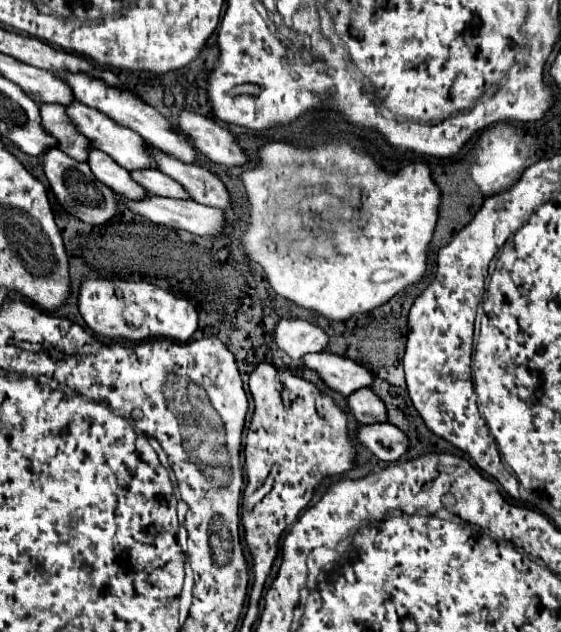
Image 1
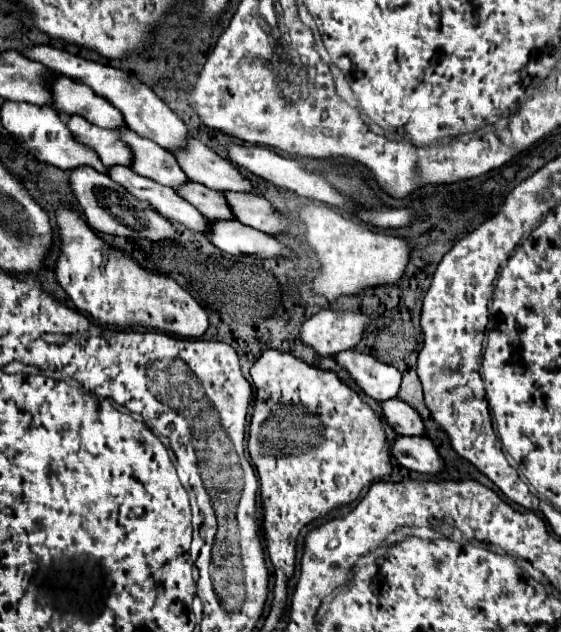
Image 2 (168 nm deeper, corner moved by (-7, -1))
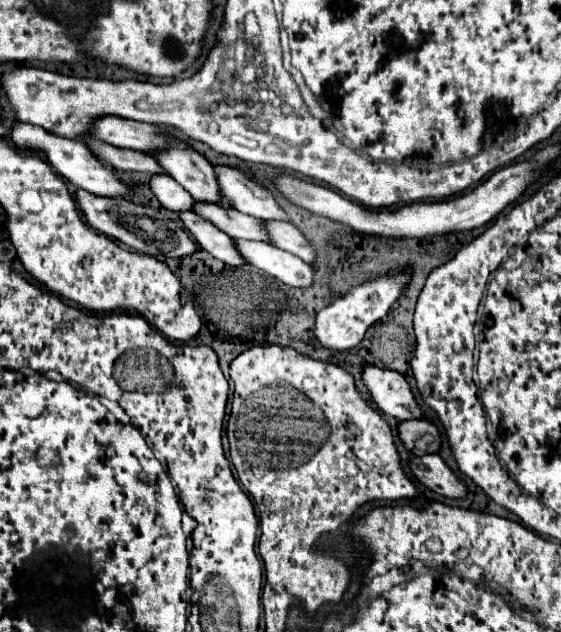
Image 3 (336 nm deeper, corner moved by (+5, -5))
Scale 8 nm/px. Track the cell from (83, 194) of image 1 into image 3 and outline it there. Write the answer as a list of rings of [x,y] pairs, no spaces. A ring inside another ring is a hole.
[[[86,190],[76,192],[76,202],[80,204],[80,210],[84,212],[88,224],[94,230],[98,230],[110,238],[116,238],[118,242],[130,246],[136,252],[152,254],[156,258],[182,258],[182,256],[190,256],[198,250],[196,240],[190,238],[190,234],[184,230],[184,226],[178,220],[174,220],[170,214],[166,214],[162,210],[154,210],[152,204],[142,206],[142,204],[134,204],[124,198],[100,198]]]

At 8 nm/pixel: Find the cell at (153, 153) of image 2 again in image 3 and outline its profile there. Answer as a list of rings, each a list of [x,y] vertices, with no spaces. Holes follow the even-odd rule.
[[[156,174],[150,180],[150,188],[160,200],[160,204],[172,212],[188,212],[196,200],[172,178],[166,174]]]

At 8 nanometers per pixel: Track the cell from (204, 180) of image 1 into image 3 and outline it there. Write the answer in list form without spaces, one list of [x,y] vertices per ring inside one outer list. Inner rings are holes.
[[[266,222],[266,228],[268,228],[268,234],[270,234],[274,246],[300,256],[308,264],[316,264],[316,248],[294,224],[290,224],[290,222]]]

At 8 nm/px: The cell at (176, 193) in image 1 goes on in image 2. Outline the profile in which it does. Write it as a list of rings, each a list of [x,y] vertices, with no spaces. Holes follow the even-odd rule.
[[[186,180],[184,184],[180,184],[180,188],[174,188],[174,192],[188,200],[198,212],[202,212],[208,218],[234,218],[224,196],[216,190],[206,188],[204,184]]]

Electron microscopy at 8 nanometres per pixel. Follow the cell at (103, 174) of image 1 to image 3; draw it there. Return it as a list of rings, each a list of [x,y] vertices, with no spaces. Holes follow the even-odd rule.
[[[182,212],[178,214],[178,218],[182,220],[184,228],[194,236],[194,240],[198,242],[198,246],[206,252],[210,252],[214,258],[222,260],[224,264],[230,266],[244,266],[246,260],[244,256],[238,256],[238,248],[234,244],[234,240],[220,232],[210,220],[204,220],[202,216],[194,214],[194,212]]]

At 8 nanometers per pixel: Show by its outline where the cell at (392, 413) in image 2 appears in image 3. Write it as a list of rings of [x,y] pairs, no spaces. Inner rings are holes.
[[[406,420],[406,422],[400,422],[398,424],[398,432],[400,432],[400,440],[404,442],[404,446],[410,452],[414,452],[416,440],[420,440],[422,436],[426,436],[426,434],[440,436],[438,428],[428,420]]]

